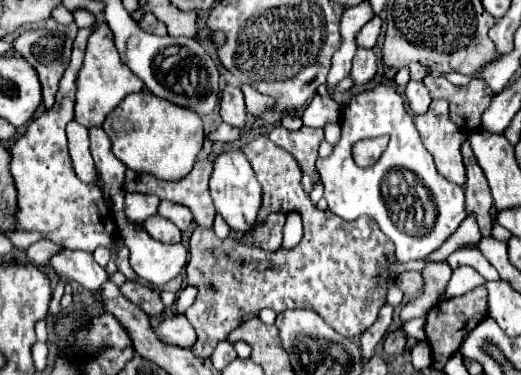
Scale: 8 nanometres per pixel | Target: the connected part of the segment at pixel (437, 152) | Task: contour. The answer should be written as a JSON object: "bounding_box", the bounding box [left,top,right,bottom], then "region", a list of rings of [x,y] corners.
{"bounding_box":[414,99,466,185],"region":[[[434,99],[424,115],[414,117],[414,125],[420,131],[424,147],[434,157],[438,173],[452,183],[464,185],[466,171],[460,155],[460,145],[466,139],[466,135],[450,121],[448,101]]]}

